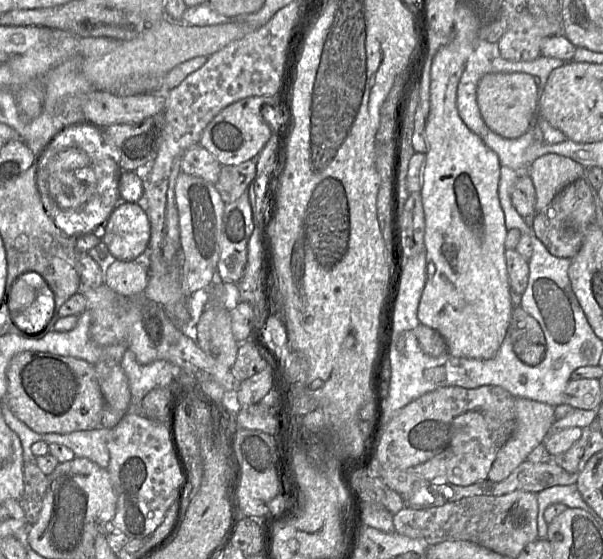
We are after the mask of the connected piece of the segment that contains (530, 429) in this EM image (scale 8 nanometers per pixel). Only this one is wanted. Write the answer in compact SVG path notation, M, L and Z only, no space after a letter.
M515 398L514 402L516 413L516 428L498 451L497 456L491 466L487 479L493 482L499 482L507 478L522 462L527 459L529 453L547 436L552 424L556 421L554 415L555 407L533 401L526 398Z

